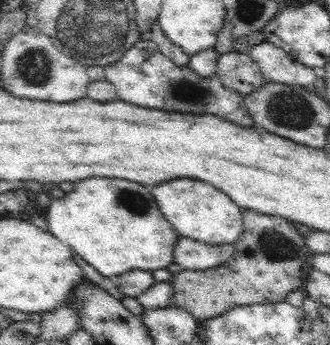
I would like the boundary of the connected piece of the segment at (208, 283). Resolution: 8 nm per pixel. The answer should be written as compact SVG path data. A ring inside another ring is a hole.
M241 209L241 213L242 234L232 244L233 256L231 258L211 269L196 270L195 272L183 270L171 276L174 304L183 310L188 310L197 320L215 318L235 306L283 302L289 292L304 288L305 276L313 252L307 246L305 236L297 230L297 226L288 219L268 216L251 209Z

